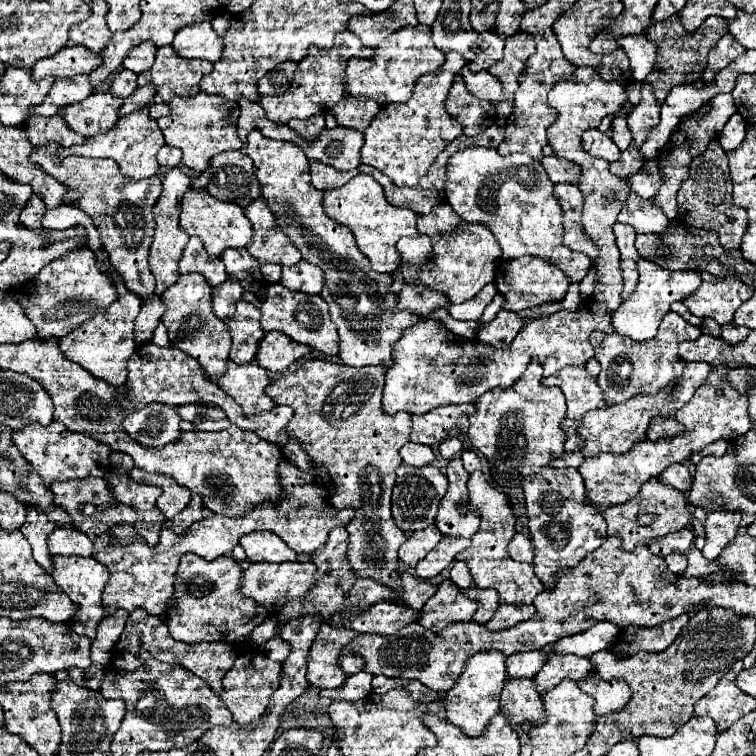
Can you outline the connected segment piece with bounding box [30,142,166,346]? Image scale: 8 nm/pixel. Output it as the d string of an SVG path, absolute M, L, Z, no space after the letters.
M50 142L44 148L38 148L32 152L32 162L40 164L50 176L54 176L58 182L68 186L64 204L72 204L86 212L102 238L102 244L106 246L110 254L110 264L114 270L124 278L124 284L130 292L146 298L142 304L142 310L138 318L134 320L134 342L138 346L148 344L154 336L154 330L166 312L166 306L158 294L154 294L156 282L152 272L148 270L148 250L152 244L154 234L154 216L152 208L160 196L162 182L158 176L150 176L146 180L134 180L126 178L114 160L94 160L94 158L82 158L82 156L68 156L62 162L58 160L56 152L60 150L58 144Z

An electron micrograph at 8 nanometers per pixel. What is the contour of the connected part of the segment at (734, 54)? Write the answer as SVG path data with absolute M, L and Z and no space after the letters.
M724 34L708 54L708 64L702 74L702 80L712 82L718 70L726 68L732 60L736 60L744 52L746 52L746 48L740 42L736 42L736 38L732 34Z

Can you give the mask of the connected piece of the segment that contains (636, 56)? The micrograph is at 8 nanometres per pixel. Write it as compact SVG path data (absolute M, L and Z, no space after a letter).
M644 34L638 36L622 36L616 40L620 48L628 54L630 58L630 70L636 82L644 82L644 78L650 74L654 66L654 56L656 56L656 44L646 40Z

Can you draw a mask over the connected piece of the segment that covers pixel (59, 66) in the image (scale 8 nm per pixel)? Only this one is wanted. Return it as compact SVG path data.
M70 44L66 50L60 50L54 54L54 58L46 58L34 66L32 76L34 80L42 80L46 76L54 78L72 78L76 74L90 74L102 64L100 54L94 54L92 50L86 50L86 46Z

